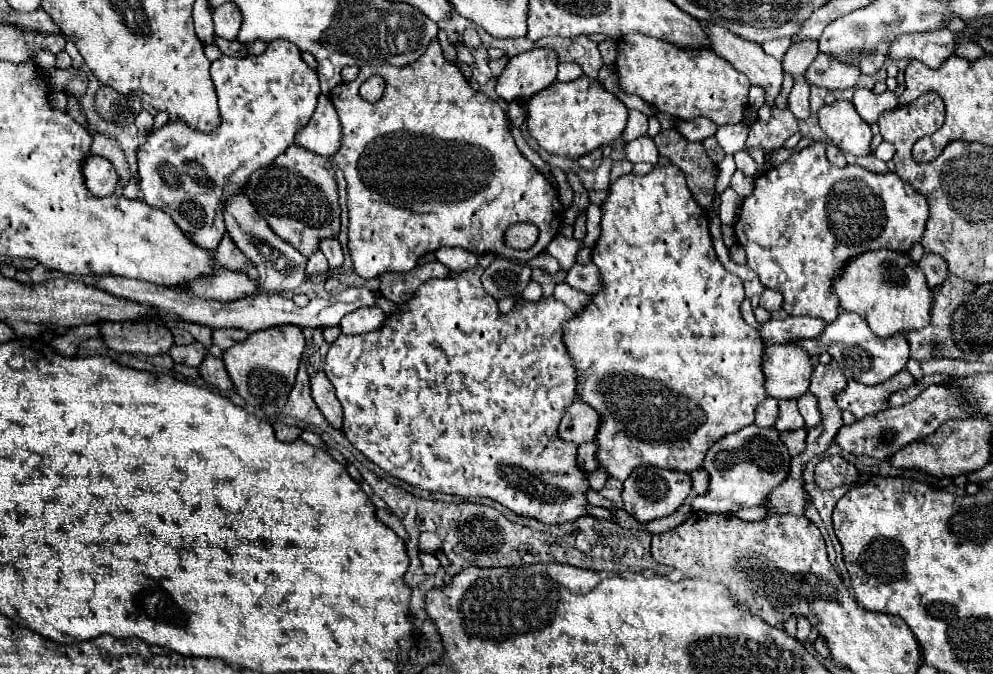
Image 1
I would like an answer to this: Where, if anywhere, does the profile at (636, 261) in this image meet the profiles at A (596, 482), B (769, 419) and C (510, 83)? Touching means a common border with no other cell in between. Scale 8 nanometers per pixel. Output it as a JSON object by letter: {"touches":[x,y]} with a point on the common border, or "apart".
{"A":{"touches":[605,471]},"B":{"touches":[755,409]},"C":"apart"}

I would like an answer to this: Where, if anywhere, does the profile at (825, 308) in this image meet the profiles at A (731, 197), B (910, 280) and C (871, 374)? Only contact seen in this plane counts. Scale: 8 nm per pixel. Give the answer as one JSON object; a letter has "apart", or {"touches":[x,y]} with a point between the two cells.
{"A":{"touches":[739,212]},"B":{"touches":[851,260]},"C":{"touches":[836,319]}}

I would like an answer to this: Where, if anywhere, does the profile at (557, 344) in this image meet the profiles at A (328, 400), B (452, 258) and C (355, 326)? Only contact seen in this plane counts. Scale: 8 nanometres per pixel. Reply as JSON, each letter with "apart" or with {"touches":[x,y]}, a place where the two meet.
{"A":{"touches":[335,395]},"B":{"touches":[465,270]},"C":{"touches":[368,331]}}

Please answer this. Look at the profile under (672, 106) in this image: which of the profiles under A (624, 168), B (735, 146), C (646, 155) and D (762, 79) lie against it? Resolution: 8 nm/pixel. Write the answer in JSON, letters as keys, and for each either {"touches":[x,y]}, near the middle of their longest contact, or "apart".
{"A":"apart","B":{"touches":[730,124]},"C":"apart","D":{"touches":[731,65]}}

